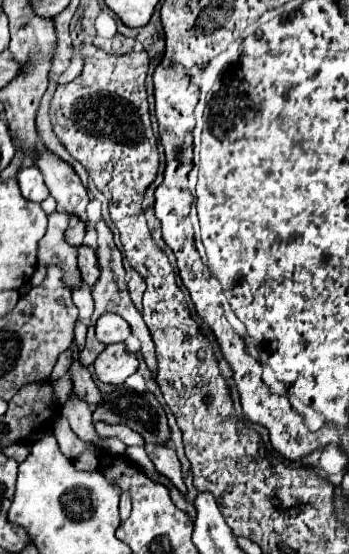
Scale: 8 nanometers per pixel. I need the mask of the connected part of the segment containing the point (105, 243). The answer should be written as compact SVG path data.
M102 219L96 223L96 235L98 235L98 251L96 251L96 255L98 255L98 261L100 261L100 271L102 271L102 275L100 275L98 283L94 285L94 289L92 289L94 315L92 315L90 319L92 319L92 323L96 323L96 319L98 319L100 315L104 315L104 313L118 313L122 319L126 319L128 325L132 327L132 335L134 335L136 339L140 339L140 345L142 345L140 351L142 351L142 357L144 357L146 365L150 367L152 373L156 373L156 359L154 359L154 343L152 343L152 337L150 337L150 333L148 333L148 327L146 327L146 323L144 323L140 311L138 311L138 309L134 307L134 303L130 301L128 287L126 287L126 281L124 281L124 275L126 275L126 273L124 273L124 267L122 267L122 255L120 255L120 251L116 249L116 245L114 245L114 241L112 241L112 231L108 229L108 225L106 225Z

